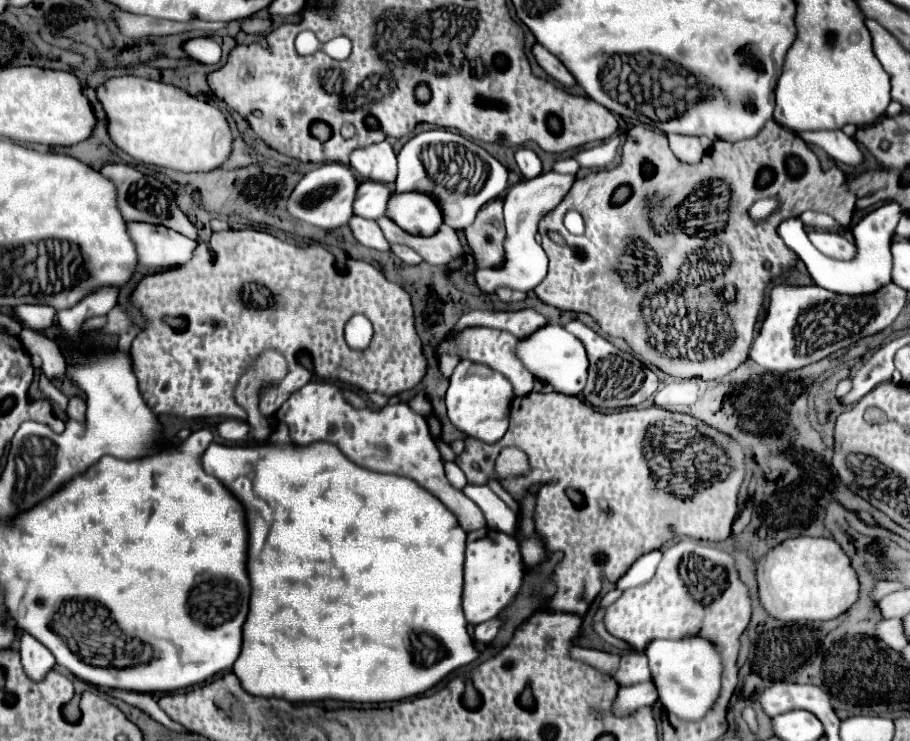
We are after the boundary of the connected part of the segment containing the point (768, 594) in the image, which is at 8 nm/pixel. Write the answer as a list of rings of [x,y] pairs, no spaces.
[[[794,538],[786,540],[756,566],[758,594],[770,616],[780,620],[832,620],[844,614],[860,592],[860,582],[850,558],[832,538]]]

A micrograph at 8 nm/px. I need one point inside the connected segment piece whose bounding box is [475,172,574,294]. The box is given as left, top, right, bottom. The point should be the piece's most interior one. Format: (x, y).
(527, 202)

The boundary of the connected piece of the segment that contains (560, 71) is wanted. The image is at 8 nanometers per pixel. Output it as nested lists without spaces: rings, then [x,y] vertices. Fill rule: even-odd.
[[[536,44],[536,46],[532,48],[532,52],[534,52],[538,64],[540,64],[556,82],[560,82],[560,84],[566,86],[566,88],[576,86],[576,78],[568,72],[568,68],[566,68],[552,52],[548,52],[548,50],[546,50],[544,46],[540,46],[540,44]]]

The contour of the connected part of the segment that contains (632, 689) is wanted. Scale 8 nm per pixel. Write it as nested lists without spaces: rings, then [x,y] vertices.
[[[652,682],[624,686],[624,688],[620,688],[618,698],[614,702],[614,712],[616,712],[616,716],[624,716],[642,706],[652,706],[656,700],[658,700],[658,692]]]

